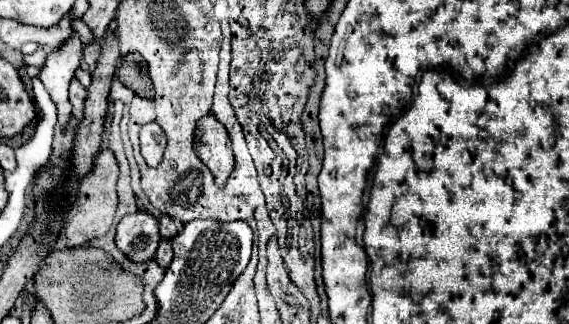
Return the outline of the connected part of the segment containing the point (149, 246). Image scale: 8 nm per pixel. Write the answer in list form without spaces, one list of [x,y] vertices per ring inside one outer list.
[[[145,211],[125,215],[117,225],[115,245],[127,253],[133,263],[147,263],[153,259],[159,241],[159,221]]]

